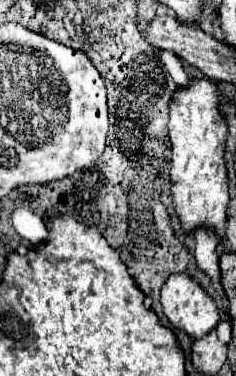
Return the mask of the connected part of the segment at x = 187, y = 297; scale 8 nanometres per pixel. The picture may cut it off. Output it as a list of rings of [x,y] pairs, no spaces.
[[[178,272],[172,274],[166,284],[162,286],[162,294],[160,294],[160,302],[162,302],[162,310],[168,316],[168,320],[188,332],[192,338],[202,338],[206,336],[218,322],[220,322],[220,310],[214,302],[214,298],[196,282],[192,280],[192,276],[188,276],[186,272]]]

